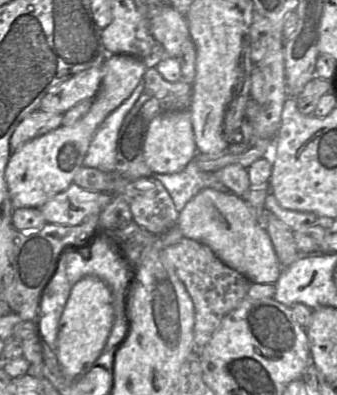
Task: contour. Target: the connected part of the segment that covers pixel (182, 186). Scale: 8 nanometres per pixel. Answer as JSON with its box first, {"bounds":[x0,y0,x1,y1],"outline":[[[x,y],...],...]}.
{"bounds":[152,153,230,213],"outline":[[[196,153],[196,160],[192,160],[184,170],[173,174],[152,174],[152,178],[158,180],[169,193],[177,213],[184,209],[186,204],[201,190],[212,188],[222,192],[230,192],[218,180],[213,172],[202,171],[198,167],[197,160],[200,153]]]}

